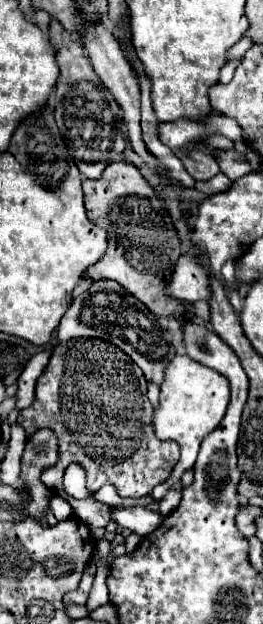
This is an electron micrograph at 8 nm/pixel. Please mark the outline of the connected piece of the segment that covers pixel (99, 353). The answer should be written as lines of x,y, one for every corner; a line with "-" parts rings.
75,338
69,342
63,342
61,346
55,346
51,360
37,380
35,400
29,408
21,410
21,416
17,422
25,428
27,436
31,436
37,428
51,428
59,438
59,462
57,466
45,468
41,472
41,480
49,490
53,490
57,496
65,498
79,520
87,524
89,528
105,528
111,522
111,506
95,502
95,498
87,500
75,500
67,496
63,490
63,474
65,468
71,462
77,462
87,472
87,488
89,492
99,490
103,484
117,486
117,492
121,498
139,498
145,494
151,494
151,490
169,478
173,466
179,460
179,444
173,440
159,440
153,430
153,406
147,398
147,380
141,372
141,368
117,346
99,340
99,338

